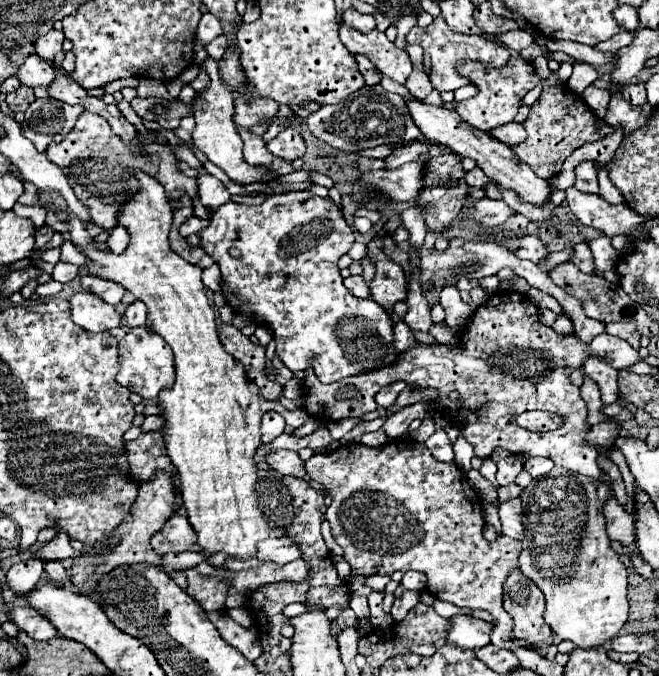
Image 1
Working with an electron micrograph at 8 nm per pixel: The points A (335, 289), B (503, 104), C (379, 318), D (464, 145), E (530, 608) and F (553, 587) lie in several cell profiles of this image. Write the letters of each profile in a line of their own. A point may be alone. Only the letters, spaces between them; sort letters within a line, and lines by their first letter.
A C
B
D
E
F

